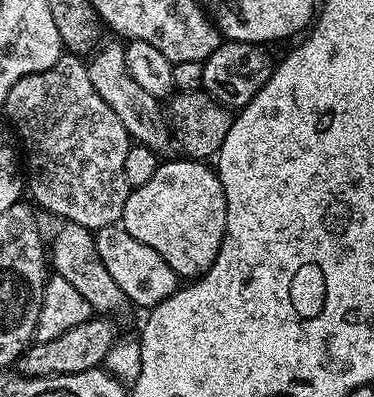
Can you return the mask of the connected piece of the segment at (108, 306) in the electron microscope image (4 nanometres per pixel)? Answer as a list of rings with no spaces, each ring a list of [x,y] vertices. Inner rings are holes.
[[[65,221],[59,222],[57,225],[59,227],[54,231],[54,240],[51,243],[49,240],[48,243],[48,259],[52,264],[53,274],[64,277],[64,281],[68,281],[68,285],[73,285],[80,292],[80,297],[84,297],[84,301],[88,301],[88,305],[99,316],[114,317],[117,311],[128,307],[126,295],[120,289],[120,285],[116,285],[116,281],[112,281],[108,269],[104,269],[104,265],[96,253],[94,232],[88,230],[87,227]]]

